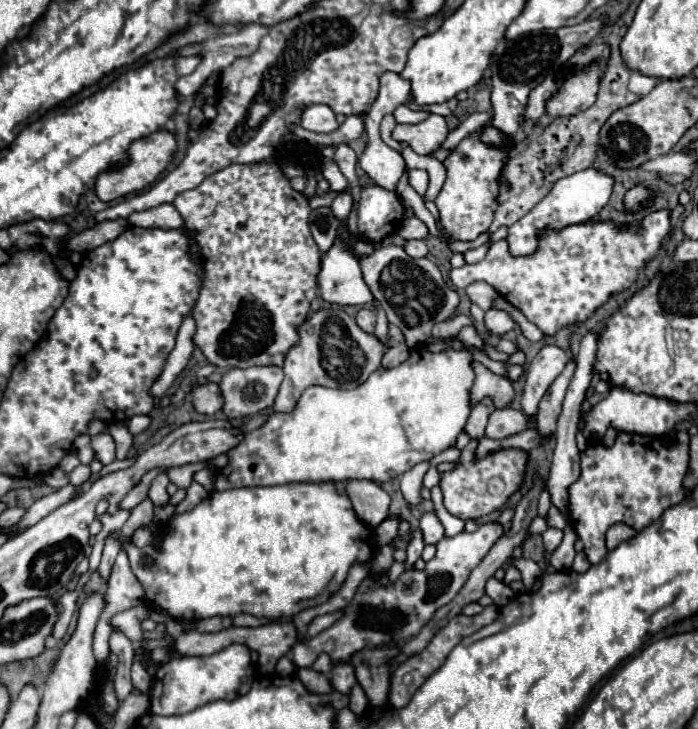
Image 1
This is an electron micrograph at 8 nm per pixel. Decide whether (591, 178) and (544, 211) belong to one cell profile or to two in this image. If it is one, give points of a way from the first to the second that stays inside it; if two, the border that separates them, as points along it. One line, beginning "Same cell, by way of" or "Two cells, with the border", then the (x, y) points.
Same cell, by way of (554, 202), (546, 206)

